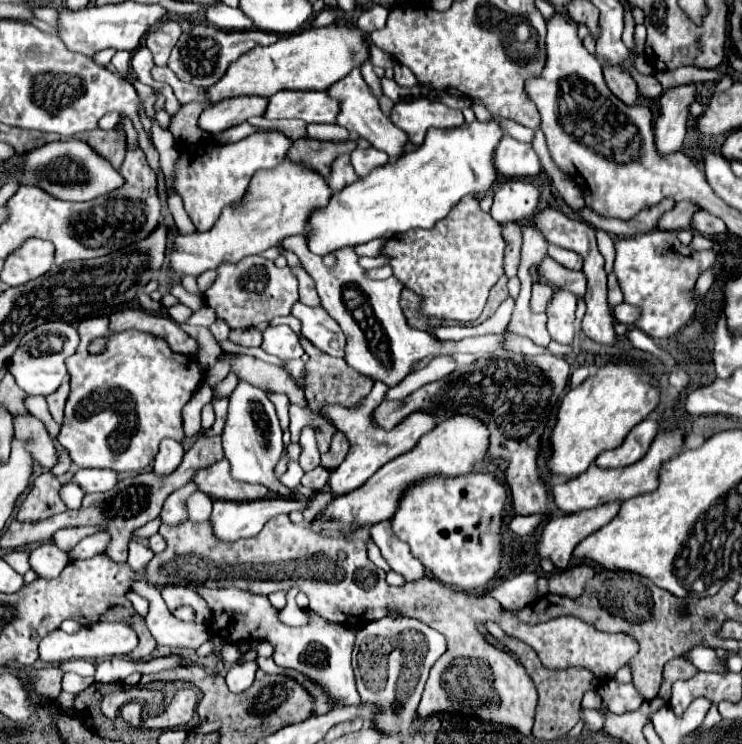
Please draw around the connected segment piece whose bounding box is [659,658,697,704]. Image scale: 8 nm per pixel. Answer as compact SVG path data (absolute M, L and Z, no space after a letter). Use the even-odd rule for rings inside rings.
M673 658L669 664L665 664L663 682L661 682L661 690L659 690L661 700L667 704L669 702L669 694L671 694L671 684L675 680L693 678L693 674L697 674L697 668L689 660L685 660L685 658L683 660L681 658Z

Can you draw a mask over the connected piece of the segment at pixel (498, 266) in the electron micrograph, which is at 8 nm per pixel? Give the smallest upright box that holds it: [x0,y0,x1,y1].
[383,196,505,322]

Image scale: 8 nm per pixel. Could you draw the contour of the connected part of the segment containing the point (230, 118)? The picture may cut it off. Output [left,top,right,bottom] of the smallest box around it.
[199,96,269,134]

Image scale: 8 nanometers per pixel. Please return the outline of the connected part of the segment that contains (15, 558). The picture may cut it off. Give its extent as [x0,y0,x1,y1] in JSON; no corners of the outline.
[3,550,29,574]

